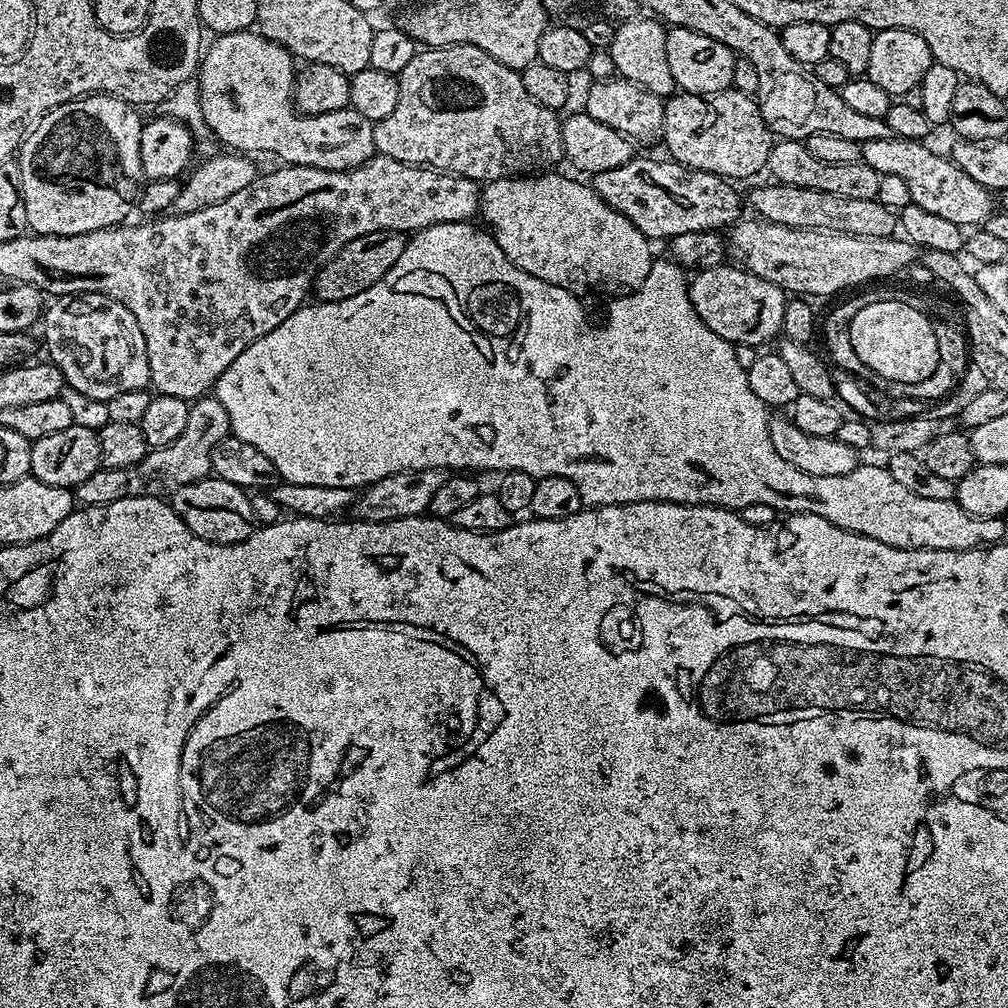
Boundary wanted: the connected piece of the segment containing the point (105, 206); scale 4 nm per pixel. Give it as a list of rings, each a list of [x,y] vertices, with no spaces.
[[[97,94],[94,96],[82,96],[78,100],[71,100],[54,110],[45,112],[40,123],[32,129],[24,138],[24,143],[18,149],[18,159],[22,170],[22,198],[26,202],[26,218],[28,228],[33,233],[42,236],[77,236],[103,228],[115,228],[129,219],[128,211],[134,208],[137,203],[142,185],[145,183],[144,171],[142,170],[142,154],[138,150],[140,141],[140,125],[142,116],[139,116],[137,109],[120,100],[117,96],[106,96]]]

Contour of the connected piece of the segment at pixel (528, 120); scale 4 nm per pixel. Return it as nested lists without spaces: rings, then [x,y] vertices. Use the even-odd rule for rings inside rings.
[[[449,44],[447,48],[429,48],[425,47],[423,50],[417,51],[417,54],[414,58],[410,58],[410,62],[406,62],[406,66],[402,69],[401,72],[398,73],[398,79],[396,82],[396,105],[388,111],[388,116],[386,118],[382,118],[381,120],[375,121],[374,127],[376,128],[372,132],[372,144],[377,153],[382,156],[389,156],[390,158],[394,158],[398,162],[402,162],[403,164],[418,164],[421,168],[435,168],[437,172],[447,172],[453,176],[464,176],[467,180],[475,180],[477,182],[487,182],[490,180],[505,180],[507,176],[522,176],[525,174],[532,174],[537,171],[536,168],[539,166],[543,160],[548,160],[552,156],[552,148],[554,152],[554,145],[557,143],[560,134],[560,126],[559,123],[554,122],[552,124],[552,116],[554,116],[553,109],[551,108],[543,108],[542,105],[534,103],[531,98],[526,94],[526,90],[522,86],[522,82],[520,81],[520,72],[514,68],[507,68],[506,66],[502,66],[498,63],[494,58],[490,58],[490,54],[486,54],[482,50],[478,50],[478,46],[474,46],[473,44]]]

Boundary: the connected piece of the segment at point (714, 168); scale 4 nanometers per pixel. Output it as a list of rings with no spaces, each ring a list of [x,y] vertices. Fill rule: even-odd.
[[[733,87],[704,99],[687,94],[667,97],[664,100],[663,136],[667,155],[675,163],[723,176],[729,182],[763,173],[774,143],[772,131],[766,126],[755,99]]]

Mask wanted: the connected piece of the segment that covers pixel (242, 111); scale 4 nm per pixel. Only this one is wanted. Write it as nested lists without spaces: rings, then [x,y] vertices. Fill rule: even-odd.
[[[256,30],[216,36],[213,41],[209,48],[207,45],[198,69],[200,109],[207,131],[212,131],[224,143],[225,149],[241,154],[257,154],[272,148],[273,154],[280,159],[277,161],[285,165],[301,164],[318,170],[345,172],[364,163],[366,151],[360,145],[360,136],[352,125],[353,117],[347,111],[317,116],[306,116],[296,111],[292,103],[294,57],[291,52],[287,52],[278,42],[267,40]]]

